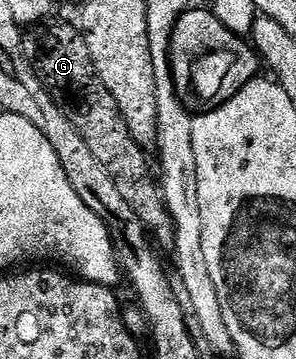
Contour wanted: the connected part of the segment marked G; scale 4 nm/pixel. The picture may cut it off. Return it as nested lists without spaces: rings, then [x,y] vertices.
[[[59,22],[46,30],[46,25],[39,24],[26,31],[23,40],[23,53],[31,63],[37,80],[48,92],[55,95],[55,102],[65,112],[65,116],[81,132],[85,144],[89,144],[89,152],[99,161],[101,168],[109,172],[109,180],[113,180],[113,188],[121,192],[125,204],[137,212],[137,220],[147,229],[154,245],[160,251],[174,251],[175,225],[173,216],[169,216],[169,208],[165,208],[163,192],[159,189],[153,166],[147,163],[144,147],[129,132],[121,112],[117,108],[117,100],[105,88],[95,71],[93,56],[89,56],[89,44],[85,44],[78,25]]]

